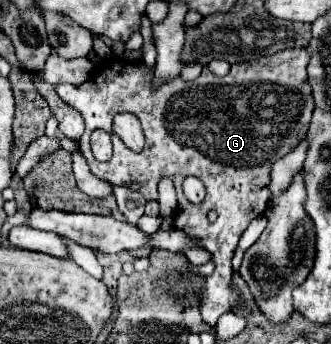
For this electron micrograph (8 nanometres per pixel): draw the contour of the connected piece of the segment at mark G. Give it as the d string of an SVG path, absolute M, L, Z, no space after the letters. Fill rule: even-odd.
M304 48L282 50L270 58L232 66L224 78L204 68L204 74L194 82L176 78L152 92L150 82L154 72L146 72L144 62L108 60L106 76L94 76L82 86L56 88L58 98L70 108L76 108L86 122L80 152L94 176L114 186L138 190L146 200L158 200L158 182L172 178L178 194L174 228L192 238L196 242L194 246L208 250L216 266L200 292L200 314L210 328L238 300L230 288L230 260L242 232L268 206L270 166L292 152L306 136L314 110L314 98L306 78L308 62L310 54ZM118 112L138 116L146 134L146 146L136 154L112 134L114 156L110 162L98 162L90 150L90 134L94 130L112 132L112 118ZM186 176L198 176L206 186L206 200L198 206L190 204L182 194L182 180ZM210 210L218 214L214 222L208 220Z

